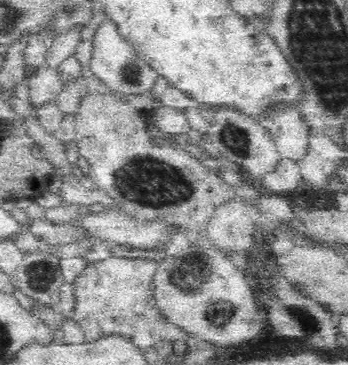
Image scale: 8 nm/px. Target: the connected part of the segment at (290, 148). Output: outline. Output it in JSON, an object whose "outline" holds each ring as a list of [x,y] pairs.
{"outline":[[[296,101],[290,103],[290,106],[274,102],[268,106],[268,110],[258,113],[256,119],[272,132],[270,135],[280,156],[296,161],[304,158],[304,150],[307,150],[311,136]]]}

